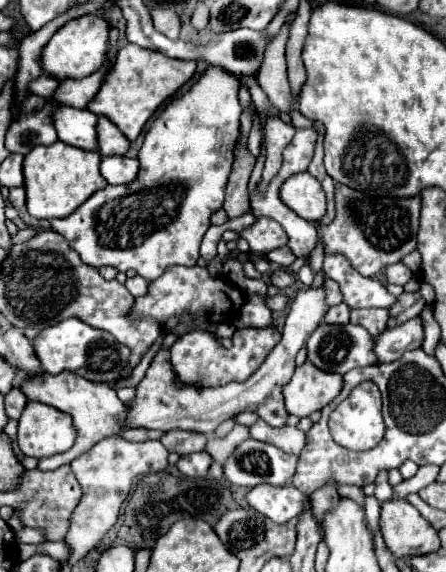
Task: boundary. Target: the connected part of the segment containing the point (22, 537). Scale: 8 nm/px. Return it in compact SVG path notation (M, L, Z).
M22 529L16 533L18 543L44 543L44 533L40 529Z

